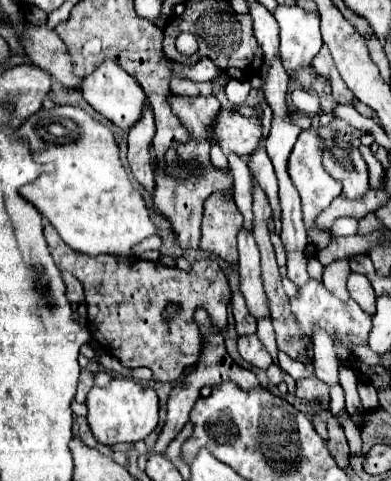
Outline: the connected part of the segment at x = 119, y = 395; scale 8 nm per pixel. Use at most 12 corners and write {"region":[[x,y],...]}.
{"region":[[114,377],[86,397],[98,443],[136,443],[158,425],[152,387]]}

